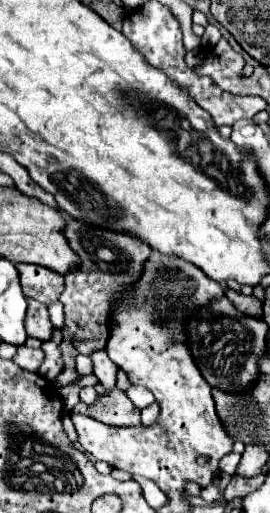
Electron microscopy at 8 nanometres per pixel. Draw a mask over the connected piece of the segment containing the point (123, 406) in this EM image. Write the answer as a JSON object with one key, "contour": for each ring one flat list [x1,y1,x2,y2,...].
{"contour":[[120,389,108,391,94,405,78,403,72,407,72,413,90,415,92,419,106,425,118,425,118,427,140,425,140,409,136,409,136,405,132,405,128,395,122,393]]}

